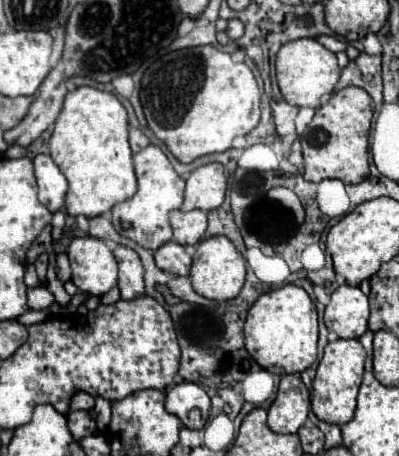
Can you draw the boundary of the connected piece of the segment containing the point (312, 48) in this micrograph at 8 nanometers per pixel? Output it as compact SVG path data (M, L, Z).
M300 38L294 42L288 42L280 48L276 56L276 78L282 96L292 106L310 106L320 108L332 94L338 78L340 78L340 66L336 62L336 54L324 48L314 38Z

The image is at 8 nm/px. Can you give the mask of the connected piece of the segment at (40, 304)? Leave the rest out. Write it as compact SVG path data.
M36 286L28 290L28 306L32 310L48 310L54 304L54 294L46 286Z

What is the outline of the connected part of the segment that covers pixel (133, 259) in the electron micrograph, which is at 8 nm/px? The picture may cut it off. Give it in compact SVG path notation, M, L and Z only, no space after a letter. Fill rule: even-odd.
M118 244L114 248L114 258L118 260L118 288L124 300L132 300L144 294L144 268L140 256L128 248Z

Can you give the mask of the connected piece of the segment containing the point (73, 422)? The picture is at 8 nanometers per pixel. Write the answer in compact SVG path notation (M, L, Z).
M74 410L66 418L68 418L68 428L76 440L82 440L86 436L96 434L96 420L94 420L92 412Z

